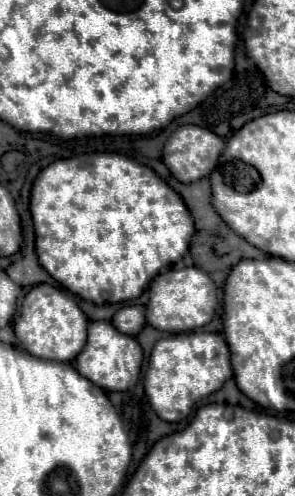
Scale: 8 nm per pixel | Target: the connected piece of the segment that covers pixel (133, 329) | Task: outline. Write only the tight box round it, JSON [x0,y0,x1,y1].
[111,305,145,335]

